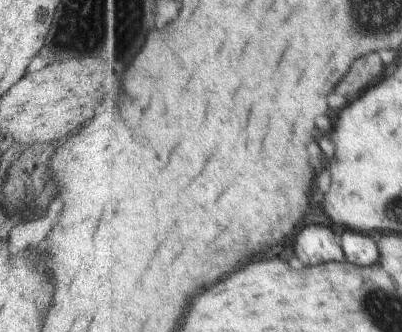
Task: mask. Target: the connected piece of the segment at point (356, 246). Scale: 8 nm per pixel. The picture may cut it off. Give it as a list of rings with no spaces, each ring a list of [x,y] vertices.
[[[342,230],[339,235],[346,258],[350,262],[360,266],[372,266],[380,260],[378,244],[374,242],[374,238],[370,238],[370,234]]]

